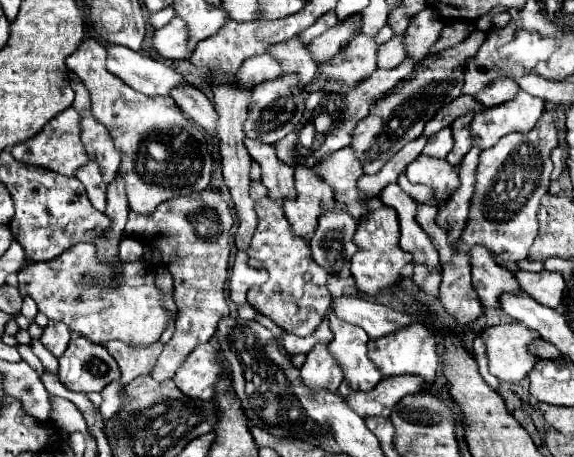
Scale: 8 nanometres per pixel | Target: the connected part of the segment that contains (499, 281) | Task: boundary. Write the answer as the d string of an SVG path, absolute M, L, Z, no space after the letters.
M475 245L471 247L471 251L467 251L467 255L471 261L471 283L483 307L497 307L497 297L501 293L519 291L515 275L499 267L491 251L487 251L481 245Z

